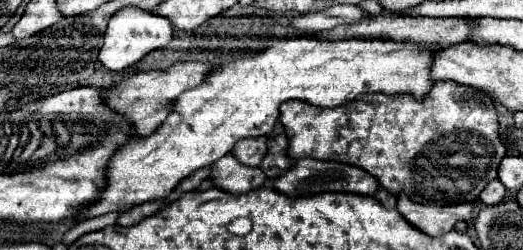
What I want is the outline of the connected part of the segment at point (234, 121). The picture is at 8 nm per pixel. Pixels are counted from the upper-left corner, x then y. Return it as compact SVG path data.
M307 37L283 41L263 49L255 57L223 63L203 85L185 91L177 99L175 111L153 135L131 141L113 155L109 169L105 171L107 189L97 203L81 209L77 219L89 219L167 197L181 179L231 153L239 139L267 135L279 119L281 103L289 99L307 101L319 107L337 107L363 93L375 91L387 95L411 93L417 99L423 99L431 89L429 53L429 47L417 45L355 39L319 43Z

